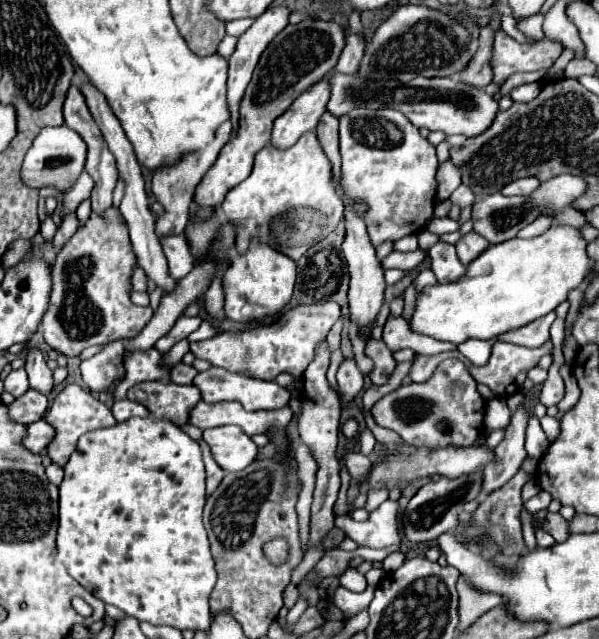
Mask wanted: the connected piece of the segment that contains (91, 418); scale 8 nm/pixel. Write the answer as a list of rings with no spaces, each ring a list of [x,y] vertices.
[[[67,384],[67,386],[53,398],[51,406],[49,406],[49,408],[45,410],[45,414],[43,414],[43,420],[45,420],[49,426],[53,426],[53,430],[55,430],[55,436],[53,436],[53,440],[51,440],[49,446],[47,446],[47,454],[49,454],[51,462],[55,462],[55,464],[59,464],[59,466],[65,466],[65,464],[67,464],[69,456],[71,456],[73,450],[75,450],[77,440],[79,440],[85,432],[97,430],[97,428],[109,428],[109,426],[115,426],[115,424],[117,424],[117,420],[113,418],[111,410],[109,410],[103,402],[99,402],[89,390],[85,390],[85,388],[77,386],[77,384]]]

